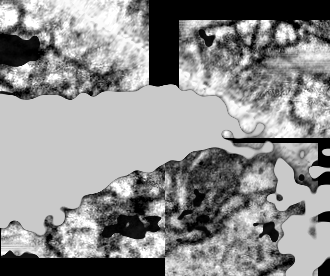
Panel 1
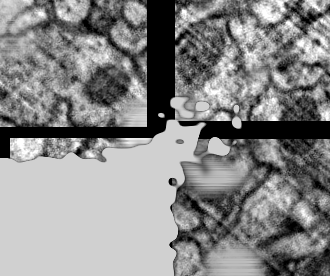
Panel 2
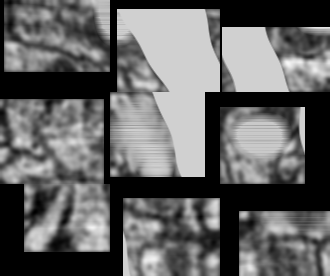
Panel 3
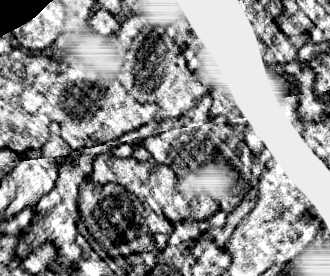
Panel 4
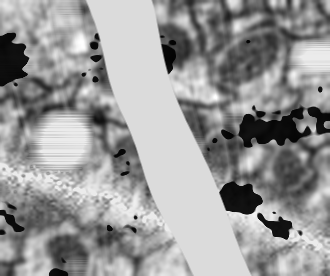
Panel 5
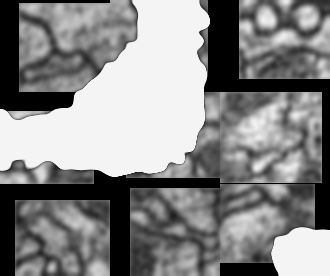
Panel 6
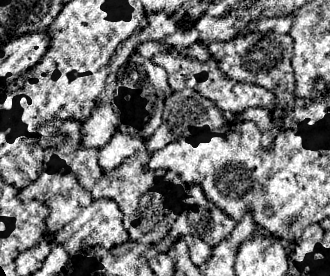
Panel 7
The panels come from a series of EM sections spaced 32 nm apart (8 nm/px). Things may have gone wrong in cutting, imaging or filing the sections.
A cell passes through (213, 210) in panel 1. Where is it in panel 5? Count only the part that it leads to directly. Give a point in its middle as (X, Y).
(216, 163)

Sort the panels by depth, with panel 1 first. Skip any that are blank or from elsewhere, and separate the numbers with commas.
1, 7, 5, 4, 6, 2, 3

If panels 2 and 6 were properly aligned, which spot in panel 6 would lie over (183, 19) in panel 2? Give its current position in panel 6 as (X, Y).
(278, 38)

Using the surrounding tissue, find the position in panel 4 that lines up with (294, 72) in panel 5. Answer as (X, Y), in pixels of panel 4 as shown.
(191, 51)

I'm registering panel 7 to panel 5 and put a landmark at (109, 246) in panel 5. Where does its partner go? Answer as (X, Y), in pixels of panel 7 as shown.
(177, 13)

